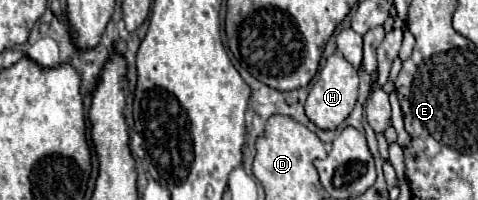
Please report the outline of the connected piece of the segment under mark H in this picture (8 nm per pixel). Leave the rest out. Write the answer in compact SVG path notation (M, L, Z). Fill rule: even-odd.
M336 52L326 60L316 84L312 86L306 98L306 116L322 130L336 130L346 120L346 116L352 112L354 102L358 98L358 90L358 70L340 52Z

